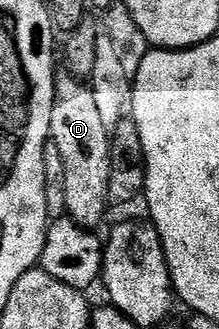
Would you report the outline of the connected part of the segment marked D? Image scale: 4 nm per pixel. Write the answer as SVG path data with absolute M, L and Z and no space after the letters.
M62 72L55 83L55 99L49 128L51 144L59 147L65 164L66 214L85 229L96 230L105 217L109 201L109 180L113 166L110 126L103 123L92 88L84 80Z

